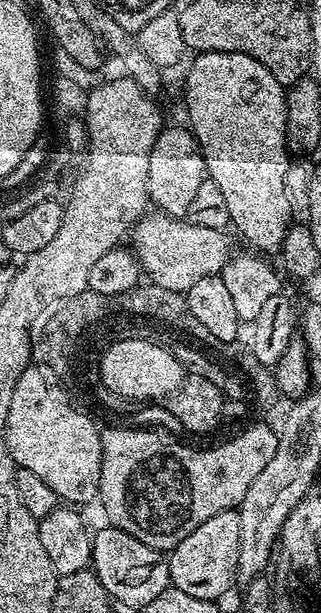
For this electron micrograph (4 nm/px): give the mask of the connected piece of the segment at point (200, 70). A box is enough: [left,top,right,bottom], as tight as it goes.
[184,51,294,253]

